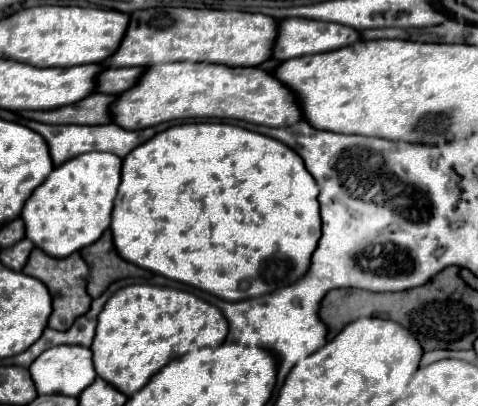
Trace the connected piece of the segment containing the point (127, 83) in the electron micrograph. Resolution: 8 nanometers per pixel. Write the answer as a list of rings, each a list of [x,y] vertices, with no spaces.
[[[108,67],[106,71],[100,73],[98,77],[98,93],[110,93],[110,95],[120,95],[128,91],[130,87],[136,85],[136,81],[142,77],[146,69],[142,67],[124,67],[124,69],[112,69]]]

